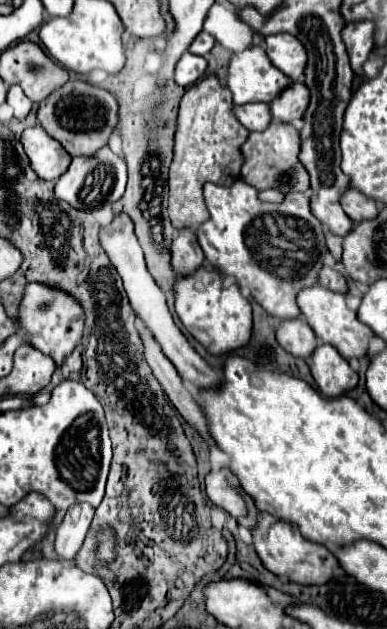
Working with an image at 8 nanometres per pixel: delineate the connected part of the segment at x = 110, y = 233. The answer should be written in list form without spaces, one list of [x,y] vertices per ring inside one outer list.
[[[127,214],[115,216],[113,222],[101,230],[101,244],[103,244],[111,264],[117,268],[119,276],[123,278],[123,286],[125,286],[125,292],[129,296],[129,302],[131,302],[131,308],[133,308],[135,316],[149,328],[149,332],[153,334],[153,338],[161,346],[163,354],[173,362],[173,366],[177,368],[181,378],[185,382],[191,382],[193,388],[217,386],[217,382],[219,382],[217,374],[209,368],[209,364],[195,352],[195,348],[187,342],[187,338],[175,326],[173,316],[171,316],[171,312],[169,312],[169,308],[165,304],[165,294],[155,284],[153,276],[147,270],[147,264],[145,264],[145,258],[143,258],[143,250],[141,250],[141,246],[137,242],[137,236],[133,232],[131,218]]]

